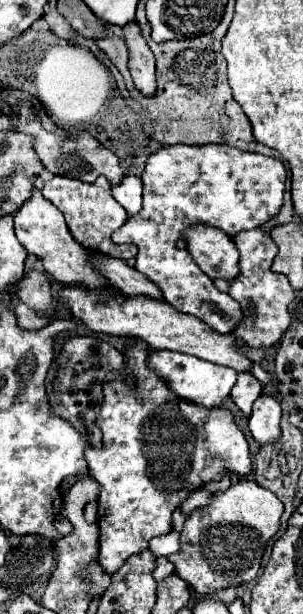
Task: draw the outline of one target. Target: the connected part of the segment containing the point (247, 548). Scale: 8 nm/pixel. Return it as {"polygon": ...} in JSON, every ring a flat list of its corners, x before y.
{"polygon":[[233,478,227,490,217,492,207,506,187,516,181,532,181,550,169,556,175,574,189,582,199,594,251,582,259,572,267,540,279,530,281,514,283,502,273,492,257,486,253,480]]}

